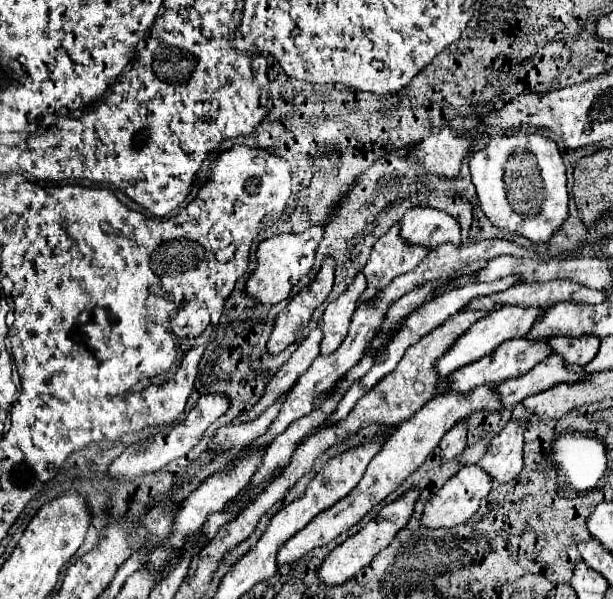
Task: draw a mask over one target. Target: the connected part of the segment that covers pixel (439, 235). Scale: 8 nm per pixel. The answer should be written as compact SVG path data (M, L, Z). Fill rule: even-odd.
M411 208L401 220L401 238L409 244L437 248L439 244L461 242L461 226L449 214L437 208Z

